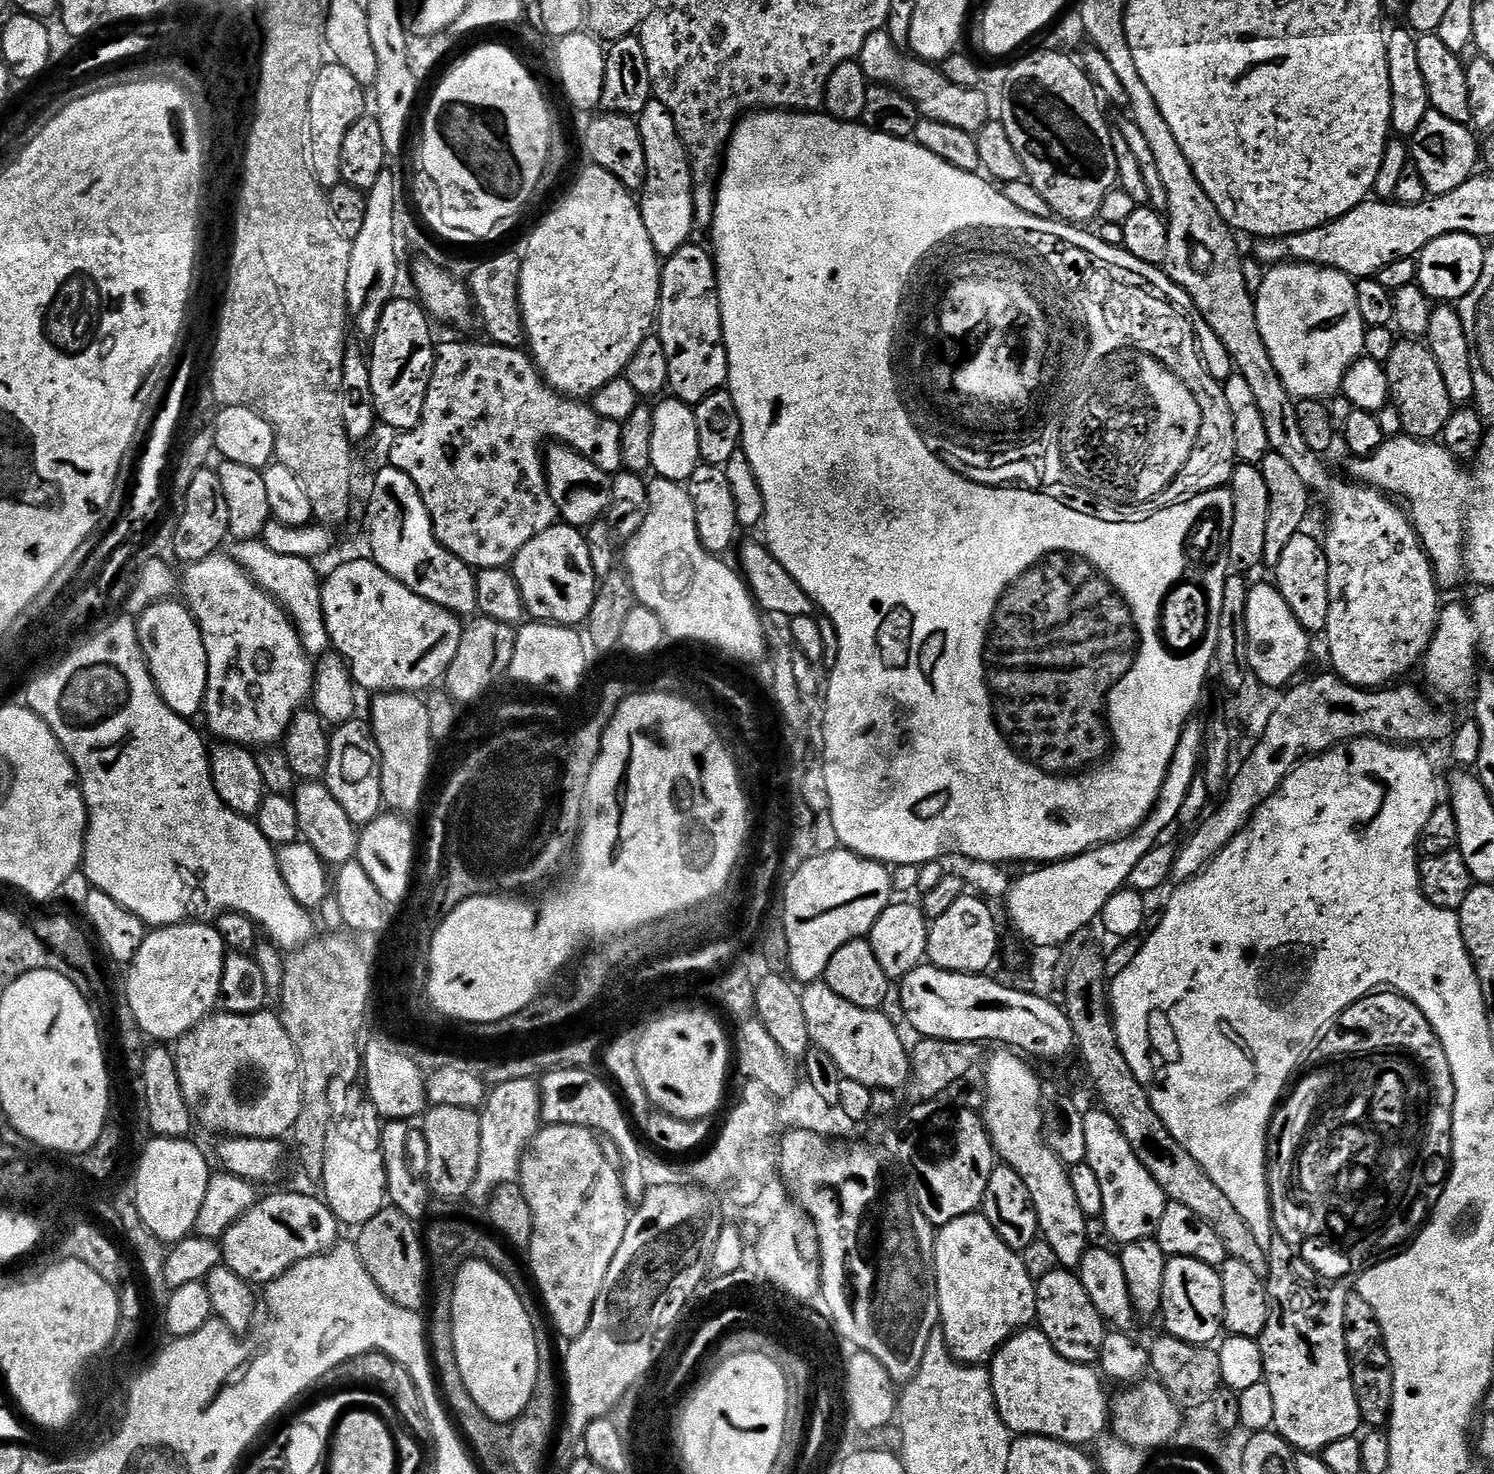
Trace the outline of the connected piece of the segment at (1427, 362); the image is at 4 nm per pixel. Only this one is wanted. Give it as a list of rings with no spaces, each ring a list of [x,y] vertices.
[[[1416,338],[1397,339],[1394,354],[1390,354],[1383,365],[1388,379],[1390,404],[1398,410],[1398,418],[1402,418],[1403,435],[1429,442],[1443,437],[1444,427],[1446,422],[1450,422],[1454,405],[1450,393],[1446,391],[1442,370],[1438,370],[1438,362],[1434,362],[1434,354],[1427,343]]]

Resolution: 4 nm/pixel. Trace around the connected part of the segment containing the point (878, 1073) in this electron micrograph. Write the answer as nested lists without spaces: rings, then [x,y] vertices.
[[[823,982],[809,984],[800,993],[806,1027],[815,1047],[821,1048],[838,1062],[838,1070],[845,1080],[862,1082],[870,1089],[903,1089],[910,1075],[910,1052],[904,1040],[896,1033],[892,1020],[883,1011],[859,1008],[846,998],[838,998],[834,990]]]

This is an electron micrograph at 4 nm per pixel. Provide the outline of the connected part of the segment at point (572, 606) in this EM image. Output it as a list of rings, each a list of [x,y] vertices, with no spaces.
[[[557,522],[542,530],[542,534],[530,538],[530,542],[518,550],[510,571],[518,582],[524,611],[533,621],[569,626],[580,626],[587,621],[590,606],[594,606],[598,579],[581,529]]]

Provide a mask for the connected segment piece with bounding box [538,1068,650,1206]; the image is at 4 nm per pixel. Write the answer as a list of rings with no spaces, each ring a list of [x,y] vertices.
[[[556,1068],[539,1077],[540,1119],[545,1125],[569,1124],[591,1128],[618,1146],[624,1159],[620,1181],[629,1205],[635,1206],[643,1200],[650,1187],[648,1172],[644,1169],[644,1152],[636,1141],[637,1133],[626,1115],[625,1105],[618,1099],[617,1093],[607,1083],[604,1085],[594,1073],[583,1068]]]

